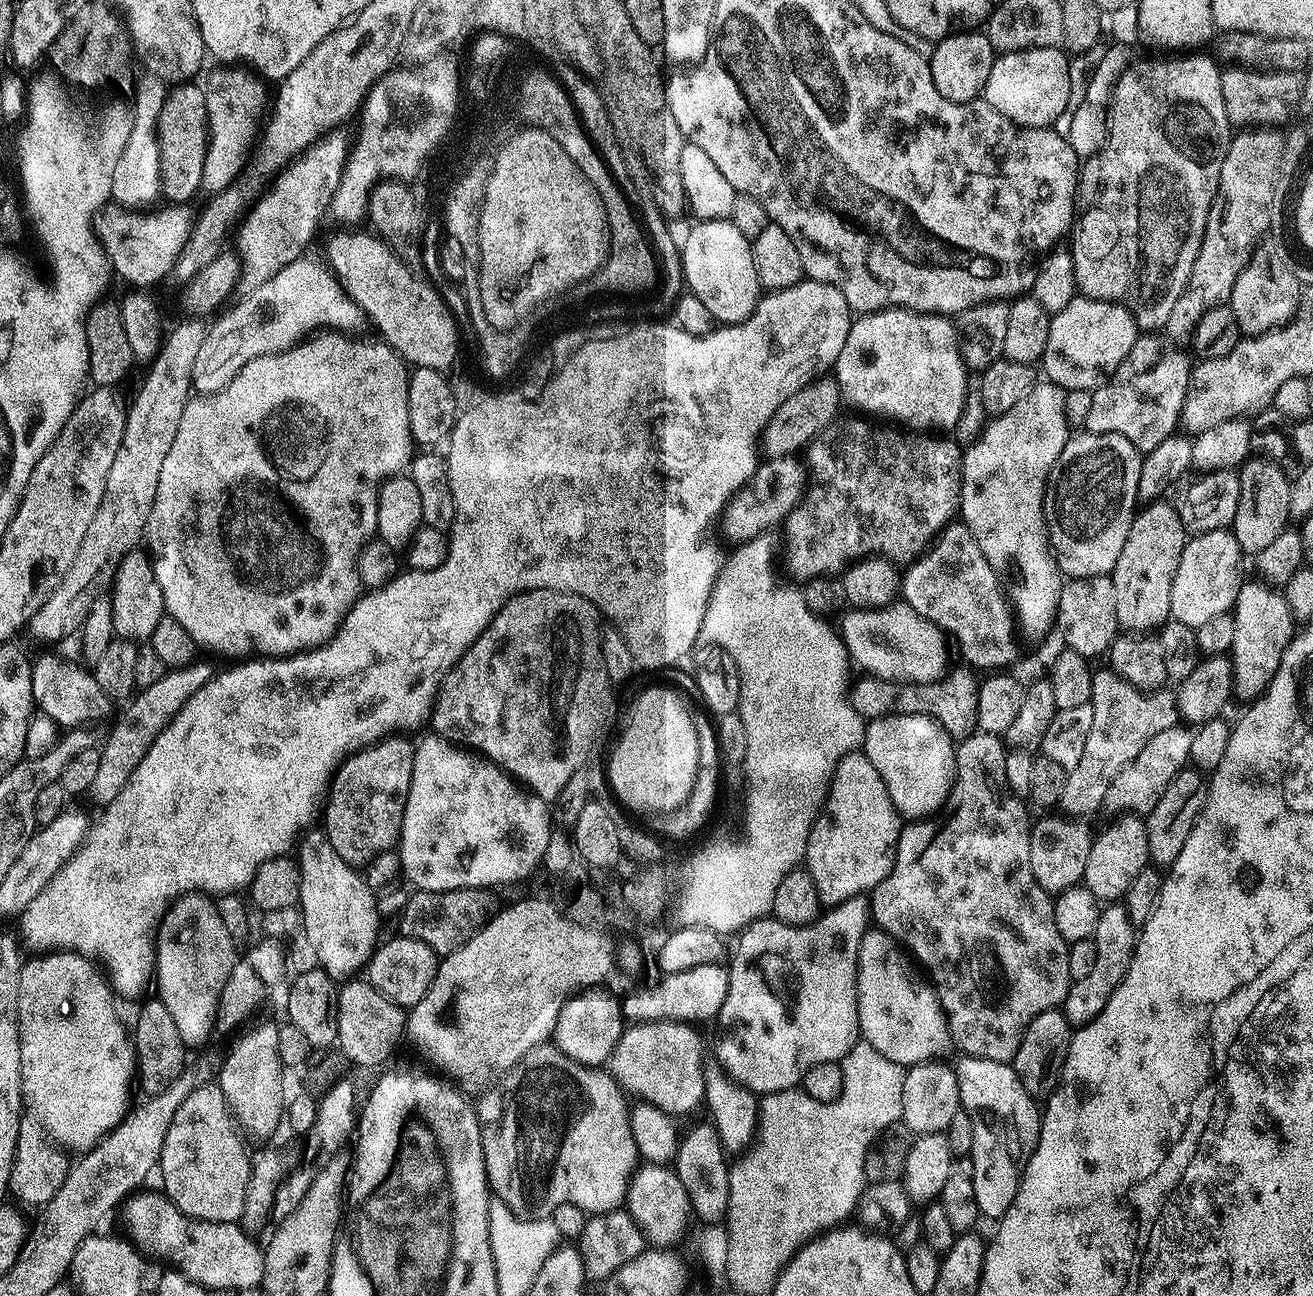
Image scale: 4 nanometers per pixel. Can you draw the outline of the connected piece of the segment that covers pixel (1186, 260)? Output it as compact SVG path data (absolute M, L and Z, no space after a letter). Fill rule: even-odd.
M1180 54L1177 60L1140 60L1131 63L1116 84L1110 101L1110 117L1108 119L1108 139L1099 152L1083 161L1080 170L1079 199L1088 209L1079 213L1071 233L1070 251L1074 262L1074 278L1079 295L1089 296L1091 300L1108 300L1112 304L1121 304L1129 312L1137 329L1152 334L1163 329L1166 318L1170 318L1170 309L1178 302L1178 294L1186 286L1190 278L1190 270L1194 266L1194 258L1198 258L1198 250L1202 246L1202 238L1206 230L1206 222L1210 218L1212 203L1220 188L1222 162L1228 156L1228 147L1232 145L1234 125L1228 121L1226 106L1222 98L1222 68L1215 59L1200 54Z

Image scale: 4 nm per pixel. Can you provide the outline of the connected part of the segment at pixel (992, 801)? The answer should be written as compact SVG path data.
M975 731L971 736L956 744L956 780L952 783L952 792L943 808L931 818L908 822L901 827L900 837L896 843L894 866L882 882L872 889L872 920L879 931L890 934L918 961L919 967L930 977L930 983L936 989L936 996L944 1008L944 1017L948 1019L948 1029L952 1035L952 1043L966 1056L977 1056L994 1062L1009 1063L1014 1054L1018 1054L1018 1046L1022 1042L1022 1034L1042 1014L1051 1008L1060 1008L1072 985L1070 978L1070 958L1068 957L1068 941L1058 934L1058 926L1054 926L1053 897L1034 878L1034 870L1030 870L1030 834L1032 824L1028 820L1028 812L1024 809L1025 801L1012 795L1006 782L1006 758L1008 752L1000 736L989 732Z

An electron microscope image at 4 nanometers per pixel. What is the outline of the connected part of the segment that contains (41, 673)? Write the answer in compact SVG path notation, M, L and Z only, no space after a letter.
M44 656L32 664L35 707L64 730L91 726L95 720L106 719L114 708L114 701L98 686L95 675L87 667L77 664L59 660L56 656Z

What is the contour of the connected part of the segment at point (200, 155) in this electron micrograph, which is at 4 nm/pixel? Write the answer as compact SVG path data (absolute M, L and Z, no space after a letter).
M180 82L177 88L167 93L160 116L156 119L156 141L160 144L160 178L166 185L166 192L169 192L176 202L186 202L196 191L199 191L202 180L202 162L208 148L208 115L205 112L206 100L203 87L196 82Z

